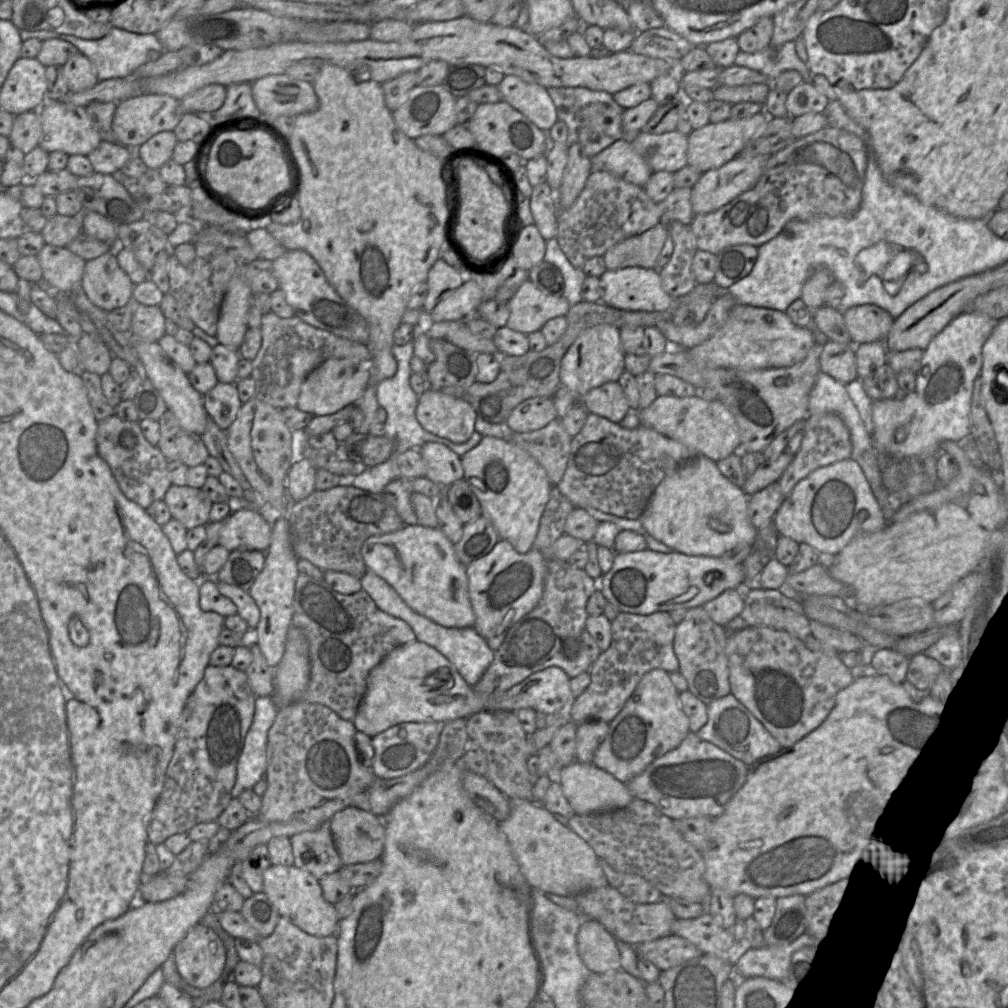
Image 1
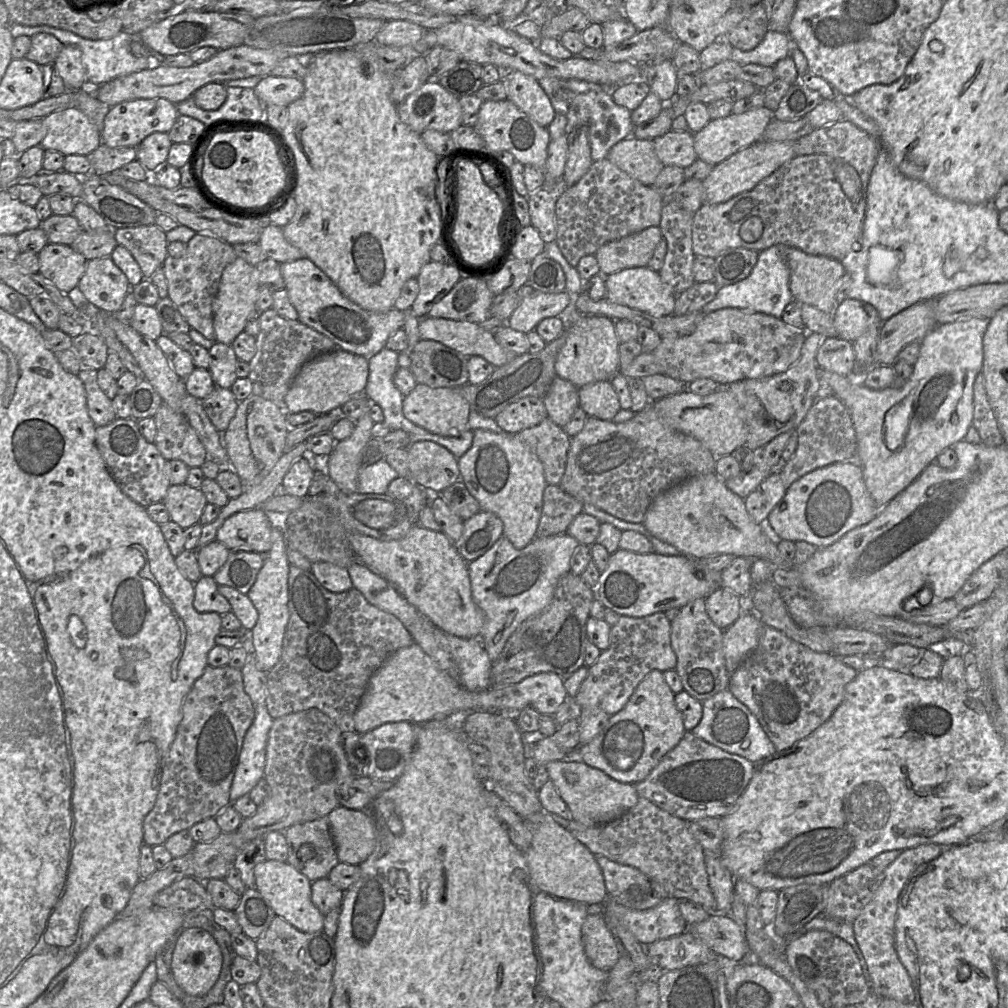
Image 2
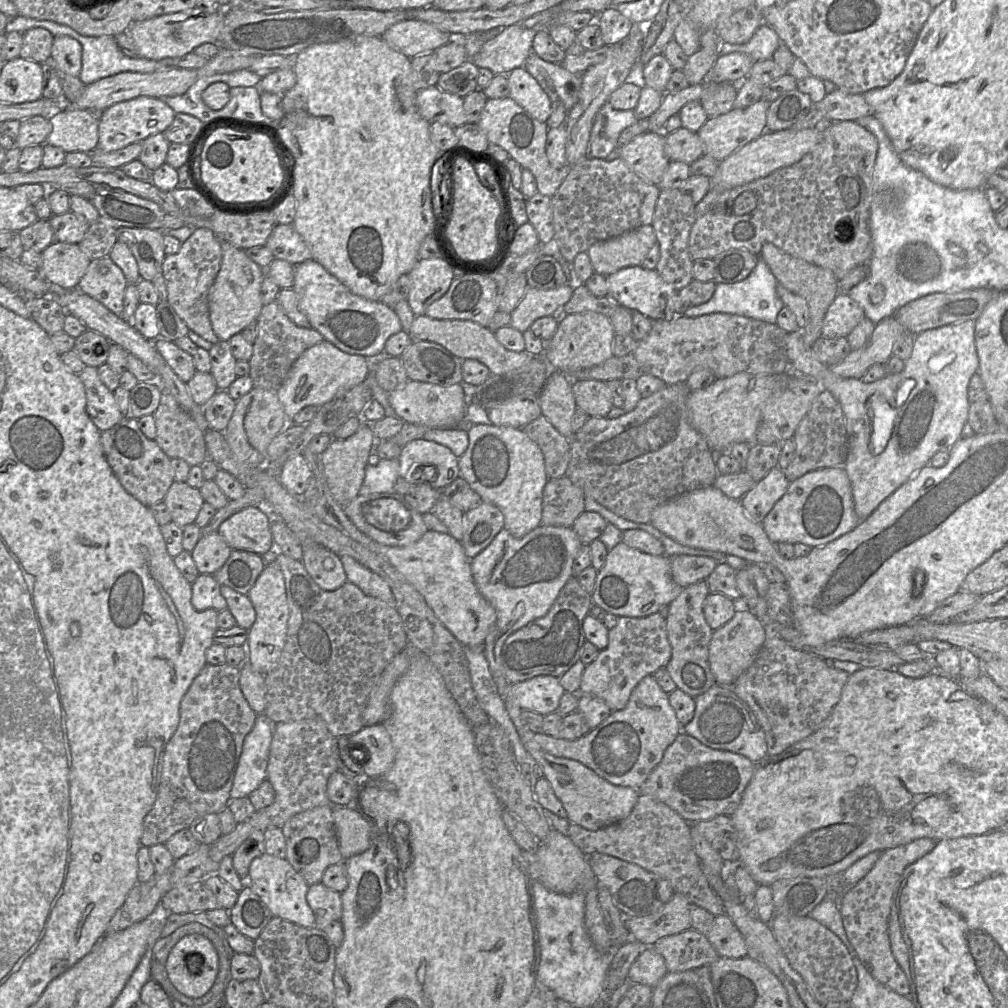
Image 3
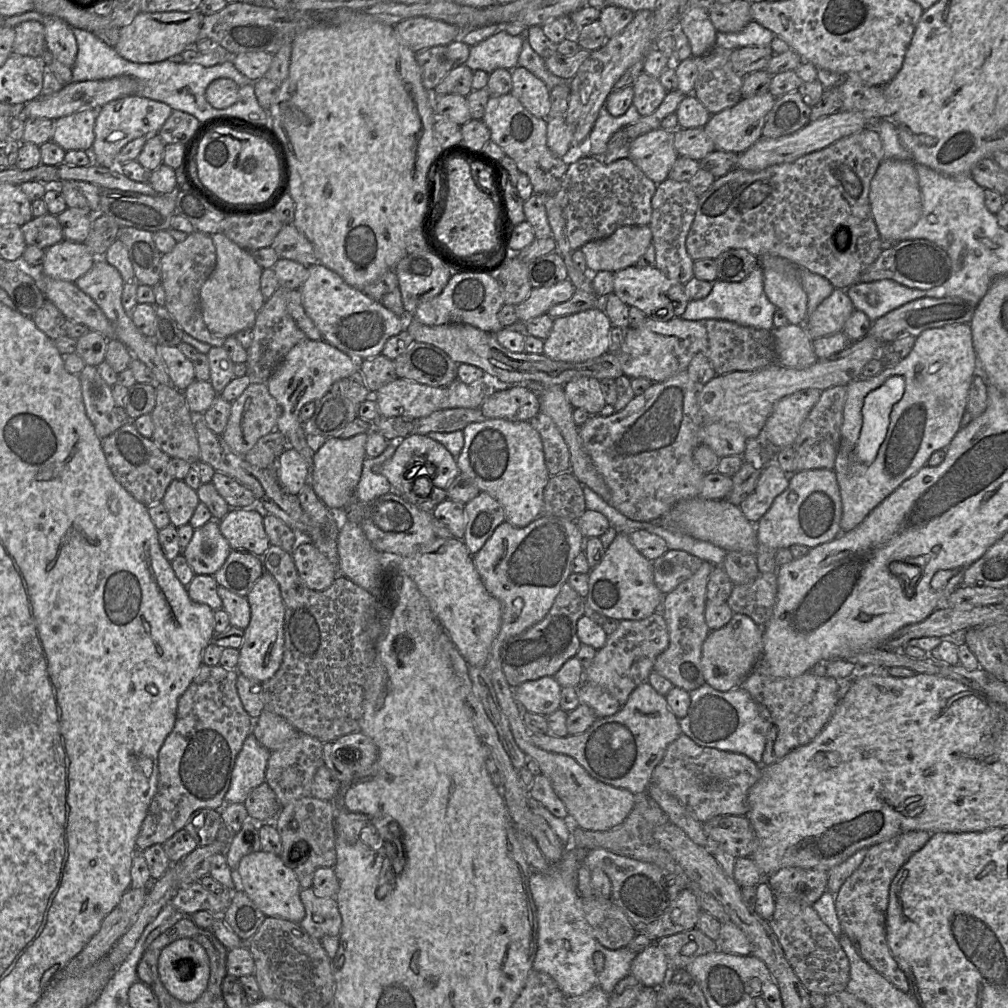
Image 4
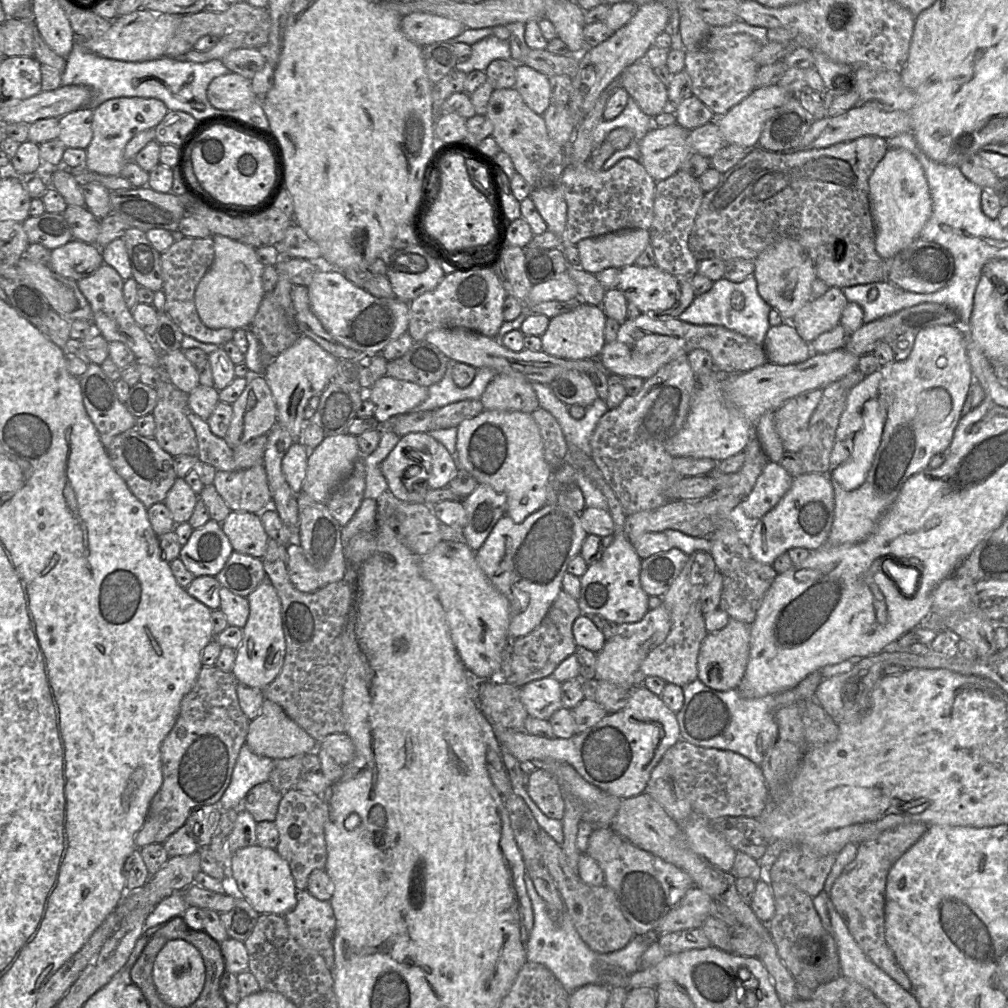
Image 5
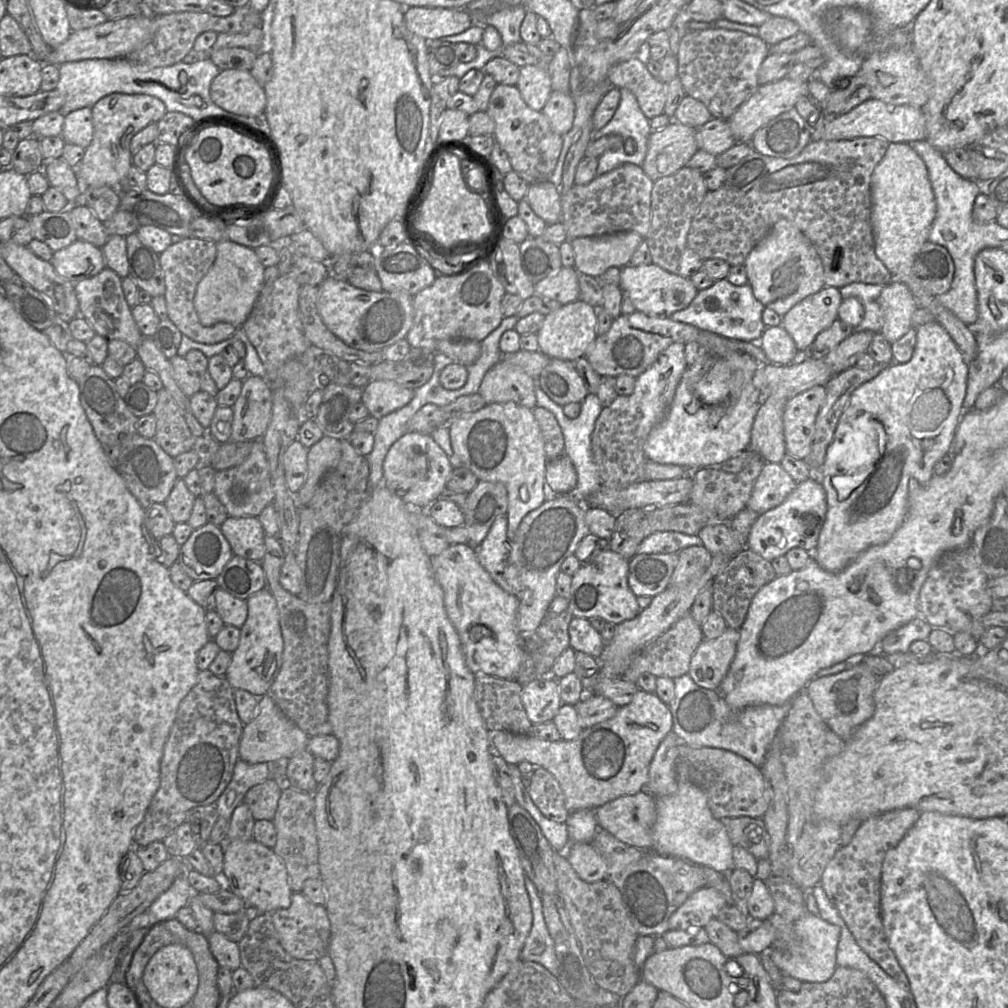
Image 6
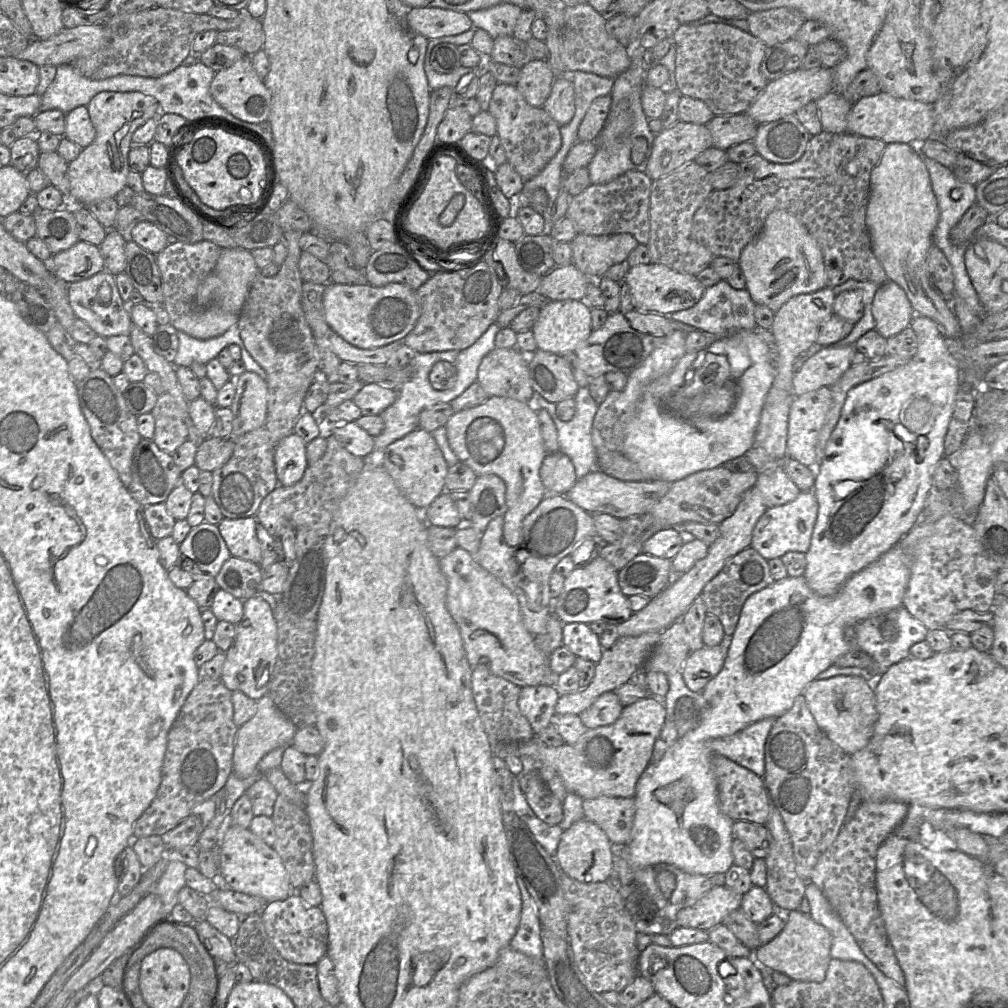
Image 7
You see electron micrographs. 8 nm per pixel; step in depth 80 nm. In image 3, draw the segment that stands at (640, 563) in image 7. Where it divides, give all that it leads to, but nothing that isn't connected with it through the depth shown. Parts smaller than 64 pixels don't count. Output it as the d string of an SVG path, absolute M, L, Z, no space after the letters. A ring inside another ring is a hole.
M678 555L670 558L671 574L674 582L685 588L698 581L707 581L719 564L712 558L703 556Z

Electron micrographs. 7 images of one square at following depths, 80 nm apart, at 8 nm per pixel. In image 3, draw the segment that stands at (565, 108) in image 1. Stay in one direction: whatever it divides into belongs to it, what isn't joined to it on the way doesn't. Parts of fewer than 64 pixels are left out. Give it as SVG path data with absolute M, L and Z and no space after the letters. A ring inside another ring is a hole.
M533 51L523 67L537 80L551 102L561 101L567 111L577 102L581 74L570 73L561 64L545 61ZM606 102L595 116L590 132L588 157L619 158L620 133L637 121L634 110L617 110Z

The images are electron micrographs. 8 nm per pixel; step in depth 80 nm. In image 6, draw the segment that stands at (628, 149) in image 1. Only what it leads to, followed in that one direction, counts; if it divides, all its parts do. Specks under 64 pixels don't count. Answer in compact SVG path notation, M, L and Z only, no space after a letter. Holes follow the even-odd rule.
M672 120L666 127L654 130L649 136L647 153L642 164L645 174L654 182L669 176L686 166L699 150L696 142L696 129Z

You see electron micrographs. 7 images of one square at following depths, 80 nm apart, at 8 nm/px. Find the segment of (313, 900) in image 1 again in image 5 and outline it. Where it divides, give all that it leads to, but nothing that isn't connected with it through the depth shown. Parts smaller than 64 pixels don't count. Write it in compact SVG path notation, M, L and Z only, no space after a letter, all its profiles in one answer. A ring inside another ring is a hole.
M259 845L237 850L230 857L232 876L240 895L245 898L259 914L286 915L297 905L297 888L288 862L275 849Z

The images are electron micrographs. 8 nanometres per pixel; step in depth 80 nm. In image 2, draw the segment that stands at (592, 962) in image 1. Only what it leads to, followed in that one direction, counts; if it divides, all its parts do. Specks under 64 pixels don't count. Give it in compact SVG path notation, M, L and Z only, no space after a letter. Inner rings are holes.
M588 914L582 925L582 941L590 964L604 972L618 962L620 953L601 914Z

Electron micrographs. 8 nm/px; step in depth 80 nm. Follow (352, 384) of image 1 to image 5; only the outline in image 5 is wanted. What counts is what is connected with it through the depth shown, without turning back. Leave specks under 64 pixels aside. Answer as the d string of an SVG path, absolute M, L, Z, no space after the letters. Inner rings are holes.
M302 336L266 367L264 378L277 406L277 422L291 435L293 442L301 442L306 420L304 410L309 400L320 396L335 374L338 359L312 339Z

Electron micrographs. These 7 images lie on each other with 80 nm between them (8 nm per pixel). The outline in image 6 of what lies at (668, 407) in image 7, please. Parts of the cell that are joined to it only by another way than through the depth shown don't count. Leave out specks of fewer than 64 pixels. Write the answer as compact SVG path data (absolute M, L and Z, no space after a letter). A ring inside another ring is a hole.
M743 352L726 358L706 355L685 370L665 417L649 433L646 458L691 470L719 466L749 449L751 431L761 405L761 392L753 384L759 363Z

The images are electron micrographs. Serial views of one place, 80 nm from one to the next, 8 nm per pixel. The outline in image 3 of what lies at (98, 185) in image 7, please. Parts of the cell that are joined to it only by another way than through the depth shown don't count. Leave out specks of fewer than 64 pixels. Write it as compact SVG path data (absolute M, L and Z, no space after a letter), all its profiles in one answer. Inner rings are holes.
M139 96L111 105L98 113L97 151L112 152L132 143L142 142L149 136L163 133L173 122L176 113L162 99Z

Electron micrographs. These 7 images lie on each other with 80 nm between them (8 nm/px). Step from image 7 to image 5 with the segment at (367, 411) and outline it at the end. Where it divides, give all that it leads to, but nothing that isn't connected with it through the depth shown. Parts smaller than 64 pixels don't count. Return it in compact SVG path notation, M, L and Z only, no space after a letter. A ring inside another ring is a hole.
M383 376L374 385L364 391L365 398L373 402L375 406L374 418L381 424L387 422L391 417L413 412L428 396L428 388L415 383Z

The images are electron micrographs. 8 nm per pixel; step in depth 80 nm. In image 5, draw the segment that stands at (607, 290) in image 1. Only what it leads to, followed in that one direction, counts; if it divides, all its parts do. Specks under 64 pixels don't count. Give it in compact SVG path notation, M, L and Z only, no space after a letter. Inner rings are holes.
M635 264L619 269L618 289L628 302L632 302L643 314L668 320L678 318L693 302L696 295L691 280L674 276L656 265L640 267Z

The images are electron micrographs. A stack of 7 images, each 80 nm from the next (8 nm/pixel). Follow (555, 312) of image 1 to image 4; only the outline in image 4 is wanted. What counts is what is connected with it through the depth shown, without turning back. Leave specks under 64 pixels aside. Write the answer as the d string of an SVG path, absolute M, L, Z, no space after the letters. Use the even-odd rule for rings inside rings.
M568 278L549 287L532 288L528 297L516 306L518 322L526 323L547 314L551 307L568 301L575 291Z

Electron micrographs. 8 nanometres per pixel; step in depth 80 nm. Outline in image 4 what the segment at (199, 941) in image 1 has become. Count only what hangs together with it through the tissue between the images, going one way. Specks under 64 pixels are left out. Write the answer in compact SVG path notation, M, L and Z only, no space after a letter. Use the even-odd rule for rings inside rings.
M181 938L166 946L159 957L158 972L167 991L184 1003L191 1003L204 993L210 977L210 960L206 950L190 938Z

